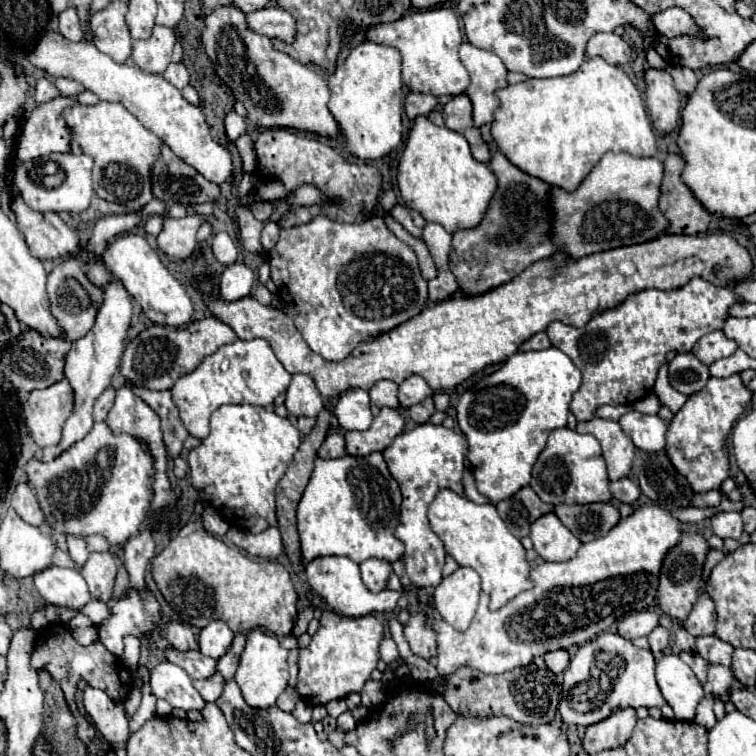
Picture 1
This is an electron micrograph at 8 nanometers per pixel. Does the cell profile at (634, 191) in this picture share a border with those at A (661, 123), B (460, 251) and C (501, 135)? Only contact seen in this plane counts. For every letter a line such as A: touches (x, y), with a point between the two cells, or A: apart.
A: apart
B: touches (553, 221)
C: touches (598, 161)

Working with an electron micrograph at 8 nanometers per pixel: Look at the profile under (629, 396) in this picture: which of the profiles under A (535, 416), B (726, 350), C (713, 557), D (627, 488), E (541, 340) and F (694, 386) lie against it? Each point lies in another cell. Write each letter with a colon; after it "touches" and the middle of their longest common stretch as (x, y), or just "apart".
A: touches (576, 368)
B: touches (705, 334)
C: apart
D: apart
E: touches (548, 338)
F: touches (684, 352)

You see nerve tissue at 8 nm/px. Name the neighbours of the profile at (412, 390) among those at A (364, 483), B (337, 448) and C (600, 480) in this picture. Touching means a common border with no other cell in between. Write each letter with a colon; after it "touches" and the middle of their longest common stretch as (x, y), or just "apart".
A: apart
B: apart
C: apart

